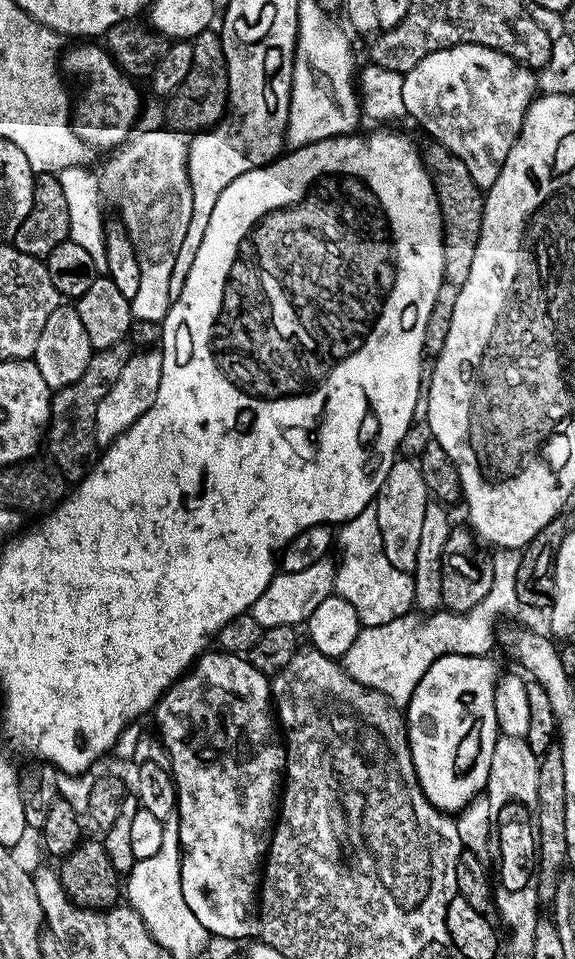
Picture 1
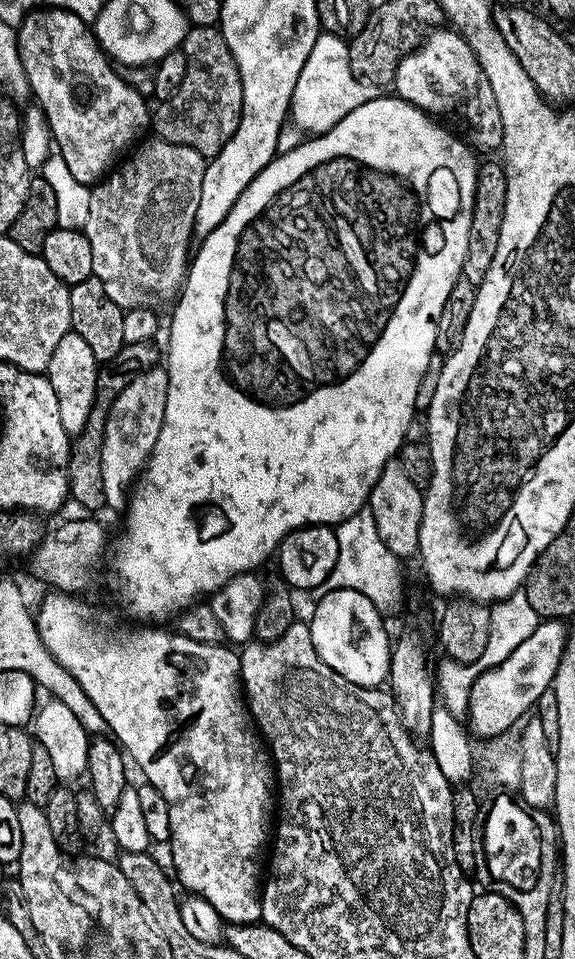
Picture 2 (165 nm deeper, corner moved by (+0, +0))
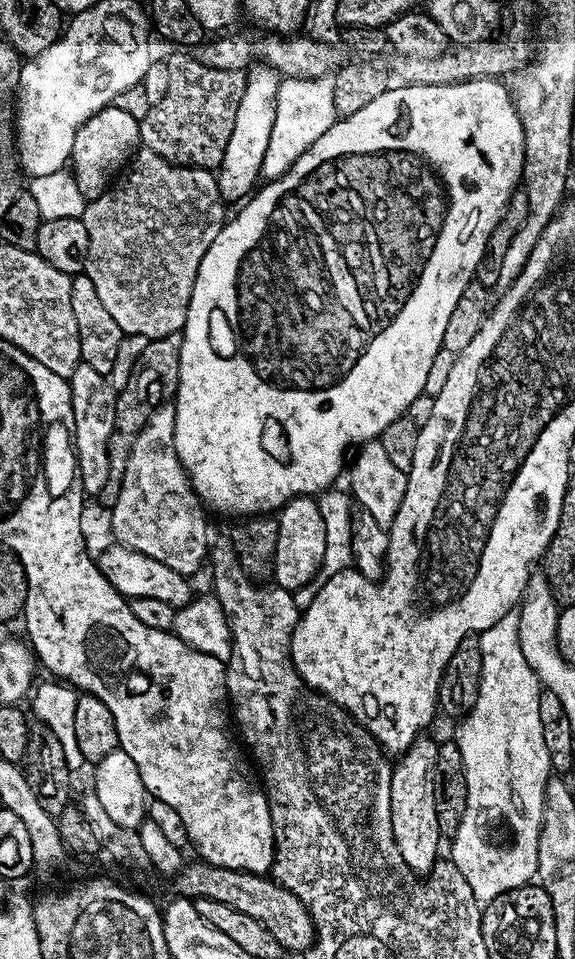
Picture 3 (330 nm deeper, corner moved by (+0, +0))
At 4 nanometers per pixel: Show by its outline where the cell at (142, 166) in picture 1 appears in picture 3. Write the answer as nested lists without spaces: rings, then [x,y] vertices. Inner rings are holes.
[[[141,147],[126,167],[96,200],[87,201],[82,217],[86,234],[90,234],[90,250],[86,250],[83,275],[94,282],[102,306],[106,306],[124,331],[125,338],[118,346],[111,379],[123,382],[130,378],[134,362],[149,340],[157,340],[180,332],[186,322],[194,282],[198,278],[201,255],[210,250],[210,242],[224,229],[225,201],[220,199],[216,172],[207,168],[186,168],[172,164],[166,158]]]

